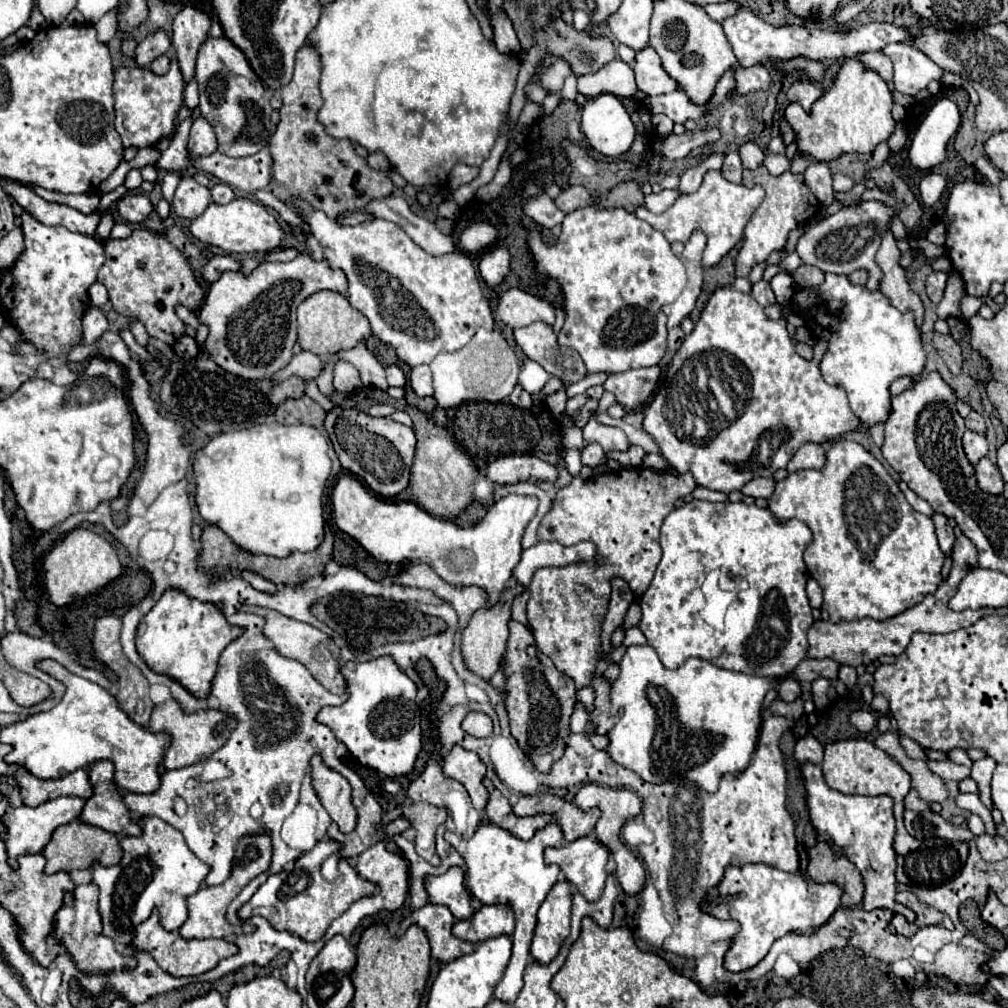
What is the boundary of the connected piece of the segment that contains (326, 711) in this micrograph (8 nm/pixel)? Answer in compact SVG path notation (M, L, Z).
M378 657L368 663L348 661L340 667L348 685L348 701L340 707L324 707L316 721L332 729L334 737L364 765L386 777L400 777L412 771L420 753L420 711L414 701L416 685L394 665L392 657Z

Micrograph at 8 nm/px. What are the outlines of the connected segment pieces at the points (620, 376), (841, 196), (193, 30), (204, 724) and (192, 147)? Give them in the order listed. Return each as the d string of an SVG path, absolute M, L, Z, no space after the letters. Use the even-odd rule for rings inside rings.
M646 367L646 369L634 369L626 373L614 373L608 375L608 379L602 383L604 391L614 393L616 401L628 409L636 411L646 405L650 395L654 393L654 387L660 379L660 367Z
M860 181L860 183L858 183L852 191L848 191L848 193L836 193L836 199L842 201L844 205L856 205L858 199L860 199L860 195L862 195L862 191L866 191L864 181Z
M184 7L174 19L172 47L176 49L176 61L180 65L184 83L194 79L194 61L202 41L208 37L210 21L210 15L192 7Z
M166 701L162 707L156 707L152 717L150 717L150 723L148 723L150 733L164 731L170 735L170 745L168 745L164 759L162 759L162 765L166 769L182 769L186 765L194 765L202 759L210 757L216 749L220 749L224 745L224 741L228 739L228 733L232 733L232 729L234 729L232 717L228 719L224 713L218 713L212 709L198 711L198 713L186 713L178 707L176 701Z
M196 119L192 123L192 131L190 131L190 139L188 139L188 151L194 157L206 157L212 155L216 151L216 137L212 127L208 125L206 119Z

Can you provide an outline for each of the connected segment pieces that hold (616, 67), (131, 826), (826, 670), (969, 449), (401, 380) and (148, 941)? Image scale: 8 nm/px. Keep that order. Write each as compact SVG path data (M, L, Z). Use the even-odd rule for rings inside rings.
M612 59L596 73L578 77L578 93L592 99L600 93L612 93L624 99L636 99L638 87L634 79L634 71L622 59Z
M96 761L96 763L90 765L88 777L90 777L90 785L92 785L94 793L92 793L90 799L86 799L86 805L84 805L78 819L86 825L100 827L100 829L114 833L114 835L138 835L140 829L138 829L136 823L132 823L130 811L122 803L122 793L114 785L114 765L110 761Z
M806 657L804 661L798 663L798 667L790 675L798 681L816 681L820 677L836 681L838 667L840 665L832 659L810 659L810 657Z
M966 431L962 437L962 445L964 445L964 453L972 465L978 465L978 461L982 457L986 457L986 453L988 453L986 451L986 437L980 433Z
M390 365L390 367L386 367L386 379L388 379L388 385L390 387L403 388L407 383L403 371L399 367L396 367L396 365Z
M152 913L142 925L138 925L138 929L134 931L134 939L132 945L140 951L146 951L154 957L154 961L158 963L158 967L172 975L172 977L186 977L186 975L200 975L206 973L210 969L214 969L222 959L238 953L236 945L222 941L222 939L182 939L178 931L174 933L166 933L158 921L158 913Z

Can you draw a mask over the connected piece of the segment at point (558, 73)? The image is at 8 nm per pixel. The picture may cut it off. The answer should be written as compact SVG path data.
M560 57L552 67L548 67L544 73L542 73L542 87L546 89L546 91L550 91L550 93L554 93L554 91L558 91L560 87L562 87L562 83L564 83L564 79L570 75L570 63L564 59L564 57Z

